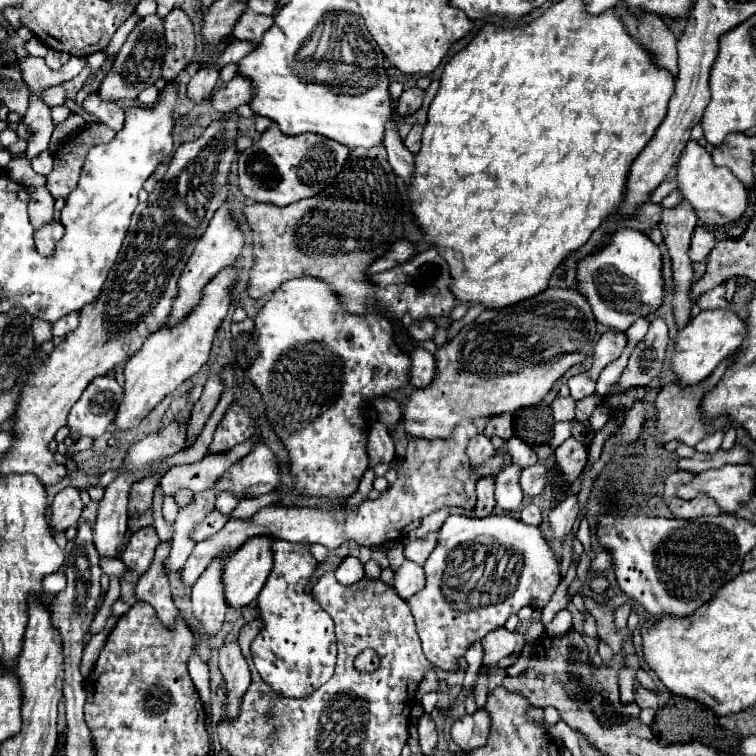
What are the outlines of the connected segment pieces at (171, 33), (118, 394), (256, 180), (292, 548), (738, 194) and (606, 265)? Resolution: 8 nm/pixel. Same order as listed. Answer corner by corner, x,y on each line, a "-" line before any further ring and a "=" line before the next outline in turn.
172,9
164,17
168,51
164,55
162,77
174,81
196,57
196,31
190,17
182,9
=
98,377
90,387
82,393
82,399
72,407
68,415
68,427
70,437
66,437
64,445
74,445
74,433
88,435
88,437
100,437
106,433
106,429
114,423
118,407
122,403
124,389
118,385
114,377
=
272,123
260,141
254,141
250,149
238,155
238,185
244,197
260,203
290,205
298,199
306,199
324,191
338,175
348,159
348,147
326,139
324,135
286,135
276,123
=
278,541
272,545
272,551
274,569
256,599
264,627
252,643
252,657
264,683
276,693
284,697
308,697
334,675
334,621
304,591
316,569
316,559
310,555
308,545
=
688,141
682,151
682,157
678,163
678,173
676,173
676,183
678,183
678,191
682,193
682,199
694,207
698,221
702,225
722,227
728,221
740,219
746,211
748,193
742,187
742,183
732,175
730,169
716,167
712,163
710,153
696,141
=
616,229
610,235
610,241
576,265
576,289
590,301
594,319
608,327
626,331
638,317
654,313
662,303
662,253
646,233
634,229

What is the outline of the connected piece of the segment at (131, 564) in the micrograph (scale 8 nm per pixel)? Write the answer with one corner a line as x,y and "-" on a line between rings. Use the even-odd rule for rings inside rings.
152,525
142,527
130,535
128,545
122,553
122,561
130,569
130,575
126,577
128,581
136,581
150,567
156,545
158,545
158,535

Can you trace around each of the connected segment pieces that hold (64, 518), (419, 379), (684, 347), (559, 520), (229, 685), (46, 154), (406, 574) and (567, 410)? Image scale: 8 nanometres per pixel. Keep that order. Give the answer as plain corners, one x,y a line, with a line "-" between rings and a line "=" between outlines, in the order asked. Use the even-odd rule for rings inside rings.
66,487
62,489
54,501
52,501
52,527
56,531
66,531
68,527
76,525
80,515
82,515
82,499
80,499
80,489
76,487
=
414,349
410,357
412,357
410,383
416,387
428,387
436,377
436,369
438,369
436,357
426,349
=
710,309
700,311
690,323
676,335
676,349
672,355
672,369
678,375
682,385
694,385
706,379
724,359
734,355
744,337
748,333
748,325
730,309
=
568,497
564,499
558,507
554,507
548,515
548,521
550,521
550,531
552,531
552,537
560,543
564,543
564,539
572,533
572,525
578,517
578,501
576,497
=
226,641
220,647
218,661
220,661
220,671
224,675
224,681
226,681
226,691
228,691
228,705
226,705
224,715
234,717
238,715
240,697
250,685
250,669
236,641
=
42,151
42,155
36,155
32,159
32,169
40,175
48,175
52,171
52,153
50,151
=
404,561
398,569
396,569
396,579
394,579
394,587
398,591
398,595
402,599
410,599
412,595
416,595
418,591
422,591
426,585
426,575
424,569
414,563
414,561
=
557,397
552,405
552,413
556,421
574,421
576,401
571,397

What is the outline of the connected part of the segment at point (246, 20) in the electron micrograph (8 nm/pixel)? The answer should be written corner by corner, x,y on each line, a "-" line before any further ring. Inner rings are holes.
246,9
246,13
242,15
242,19
238,19
236,27
234,27
234,37
240,41
252,41
252,43
260,43
262,35
274,25
274,17
268,15
256,15
254,11

